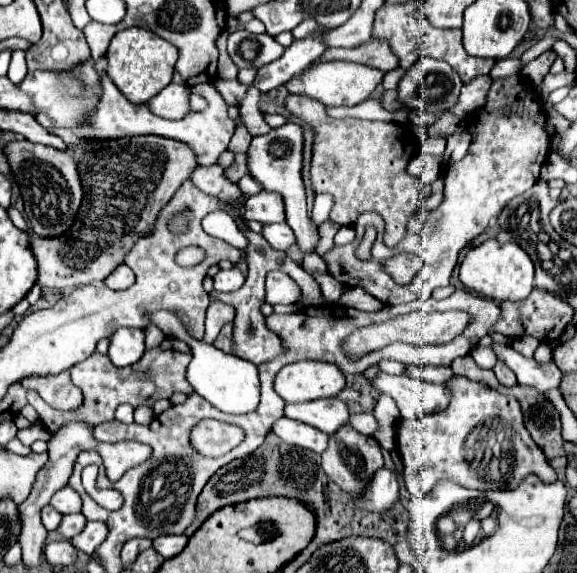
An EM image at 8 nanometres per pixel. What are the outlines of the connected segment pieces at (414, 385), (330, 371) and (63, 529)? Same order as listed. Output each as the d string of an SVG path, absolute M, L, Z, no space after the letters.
M378 374L372 384L392 396L400 410L410 410L416 412L416 418L442 412L448 408L448 402L452 398L452 392L446 384L432 384L426 380L416 380L412 376L396 378L390 374Z
M302 360L284 366L274 380L274 390L286 402L308 402L336 396L346 386L344 374L328 362Z
M72 514L72 516L64 516L60 526L58 526L58 532L66 538L66 540L72 540L76 534L80 534L86 526L86 518L84 514Z

